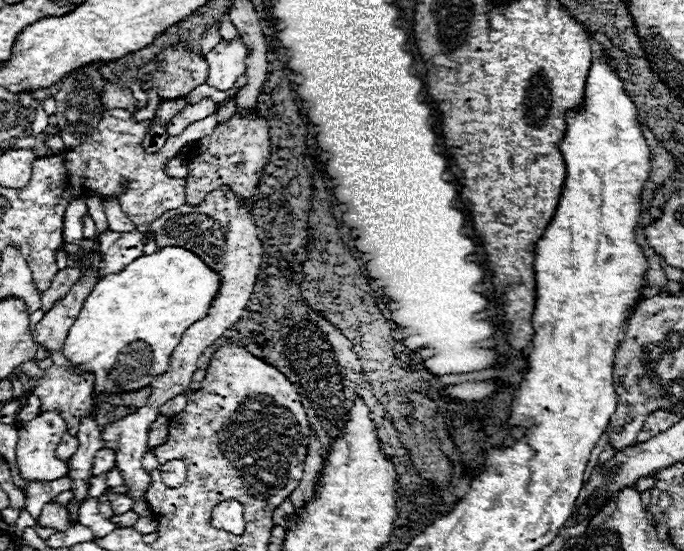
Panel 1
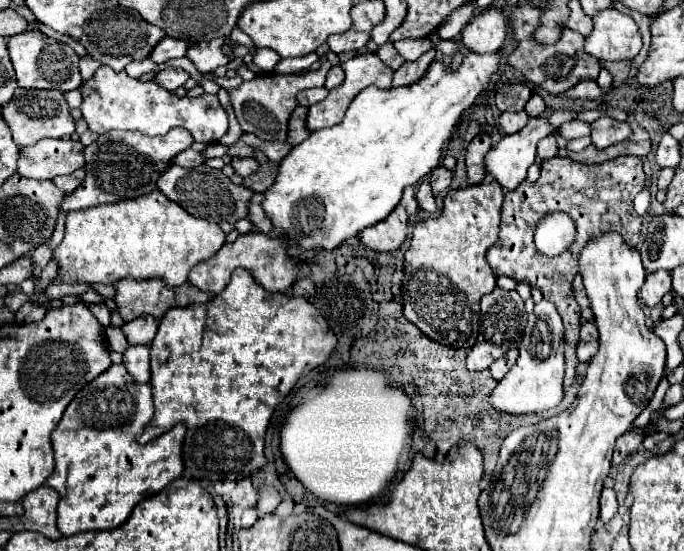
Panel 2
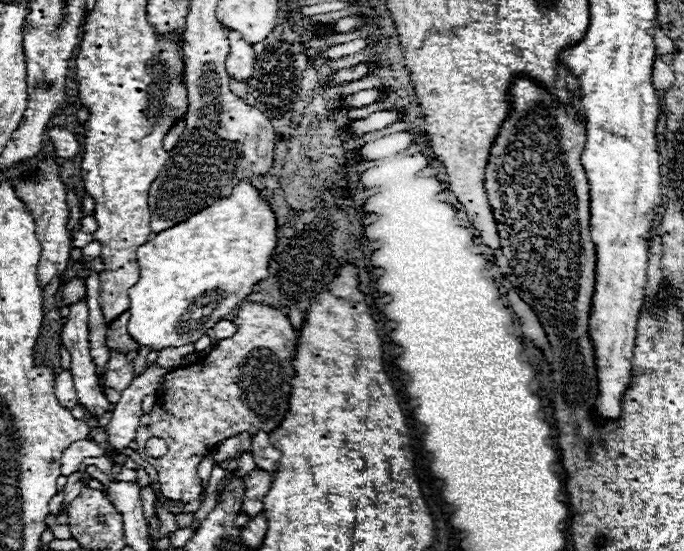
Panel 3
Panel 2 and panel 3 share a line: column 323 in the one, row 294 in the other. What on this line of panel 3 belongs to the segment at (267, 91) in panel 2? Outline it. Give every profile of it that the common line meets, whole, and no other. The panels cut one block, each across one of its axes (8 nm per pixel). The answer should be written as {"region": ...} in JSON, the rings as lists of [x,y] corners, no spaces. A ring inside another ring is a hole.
{"region":[[[72,278],[72,280],[64,286],[64,290],[60,292],[60,296],[62,296],[62,304],[82,300],[82,298],[86,296],[86,284],[84,284],[84,280]]]}

